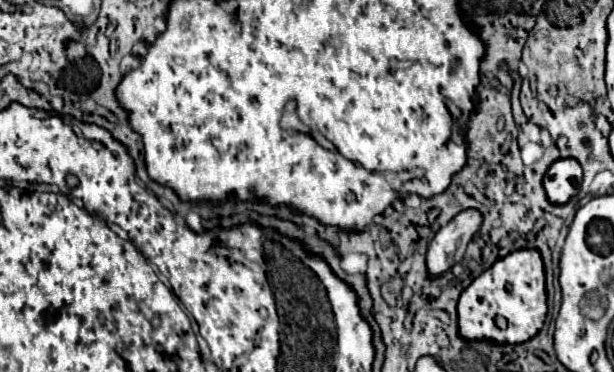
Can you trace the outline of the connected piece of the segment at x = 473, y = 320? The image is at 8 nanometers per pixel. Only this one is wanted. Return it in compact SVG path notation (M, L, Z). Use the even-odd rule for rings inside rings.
M536 248L514 250L496 260L486 272L472 280L460 294L458 328L466 340L494 340L496 344L520 344L538 334L546 318L546 286L544 264ZM496 316L508 318L506 328L496 326Z

